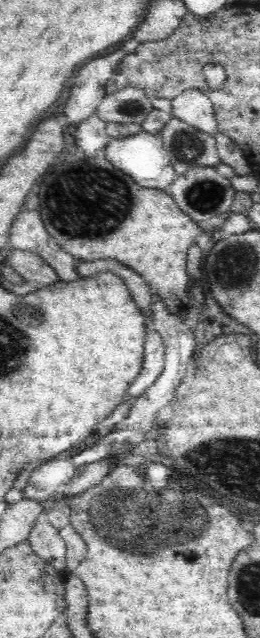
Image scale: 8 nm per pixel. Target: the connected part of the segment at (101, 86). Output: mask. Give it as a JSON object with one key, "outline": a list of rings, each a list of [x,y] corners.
{"outline":[[[131,39],[121,42],[119,50],[85,64],[73,78],[71,96],[64,107],[62,120],[67,125],[77,125],[96,114],[101,101],[107,96],[106,84],[117,65],[129,53],[134,53],[140,43]]]}

